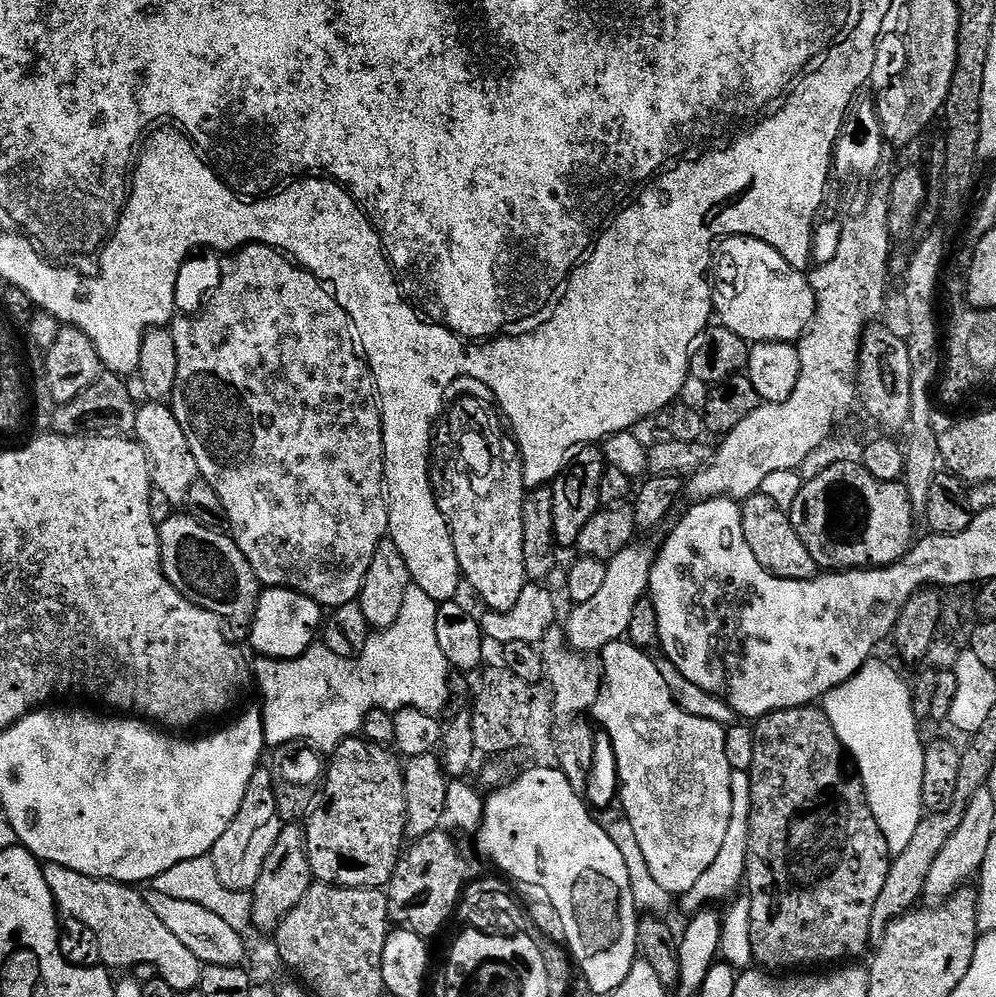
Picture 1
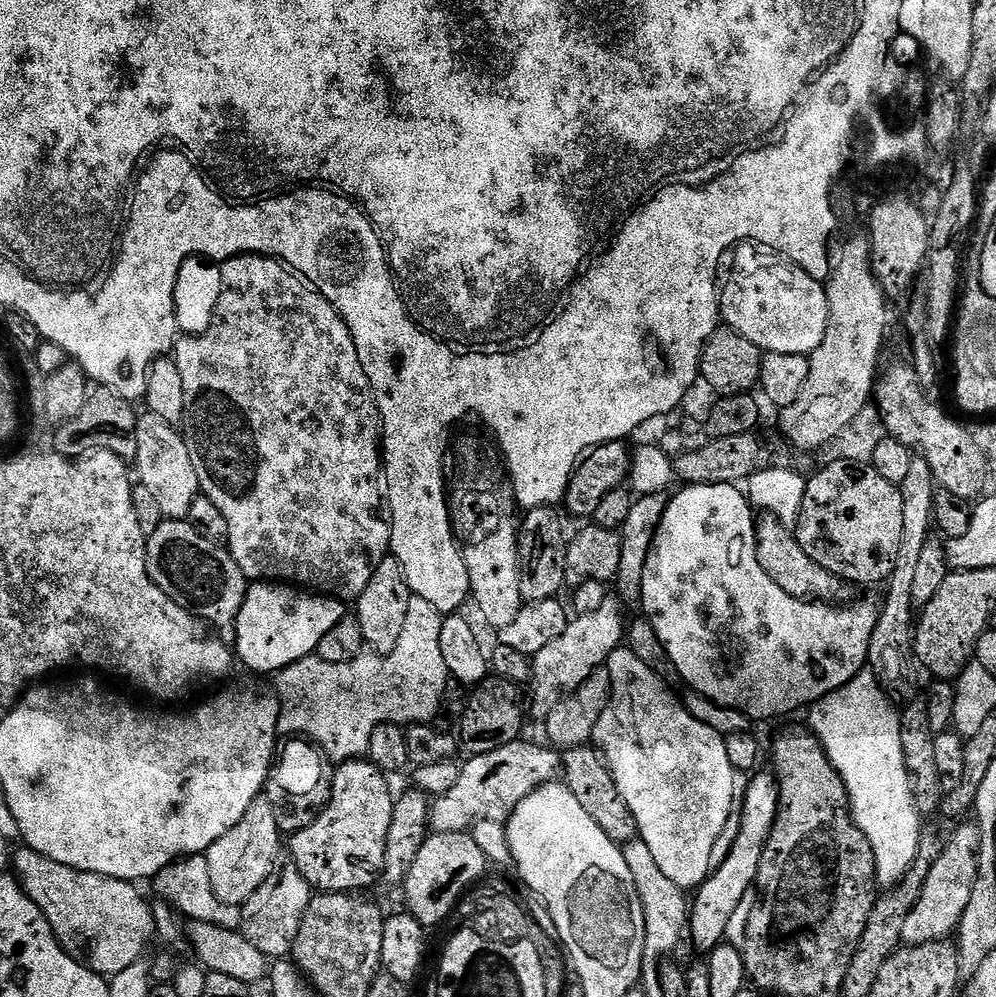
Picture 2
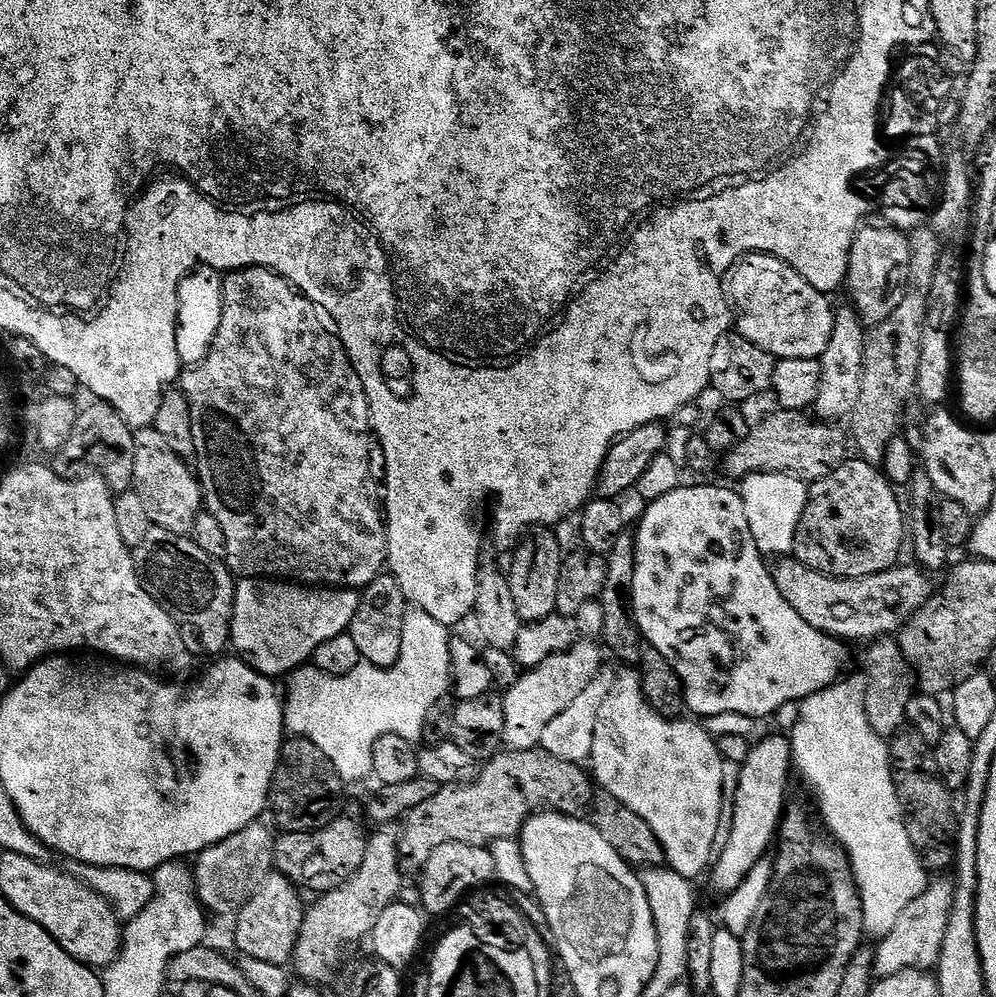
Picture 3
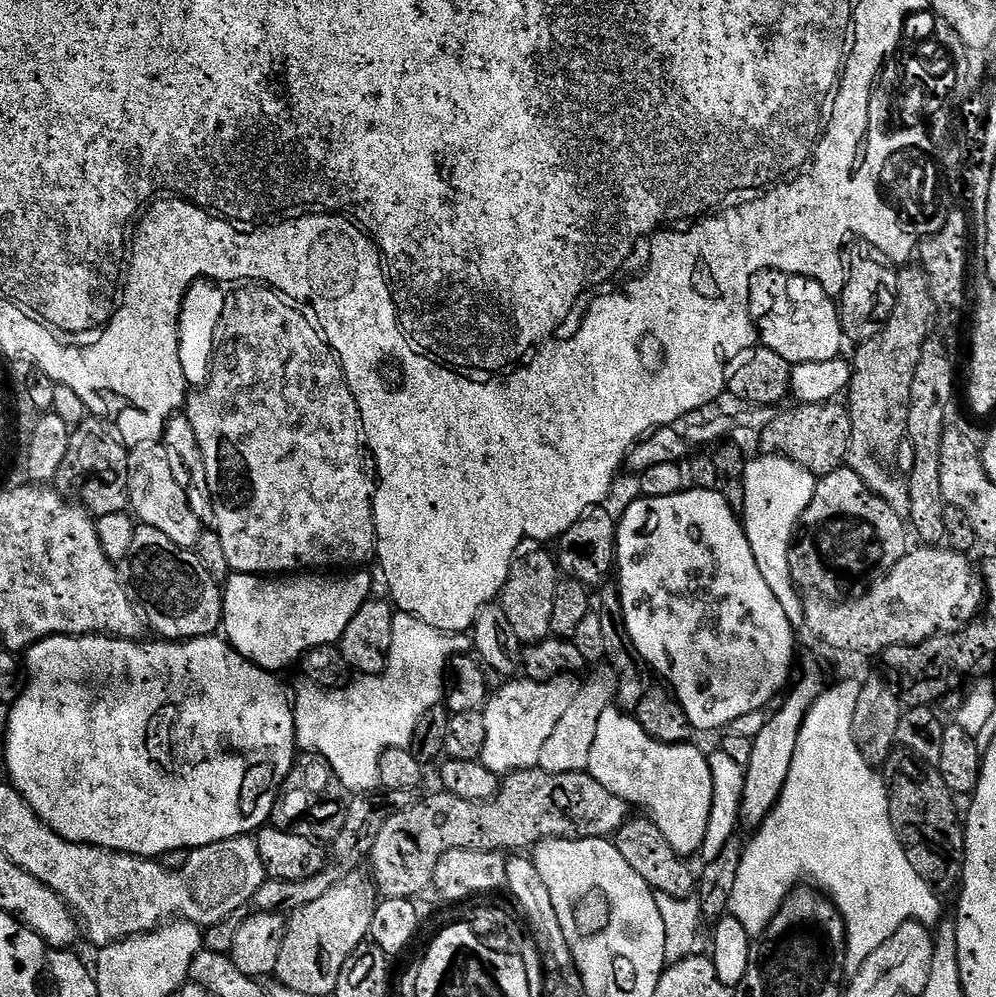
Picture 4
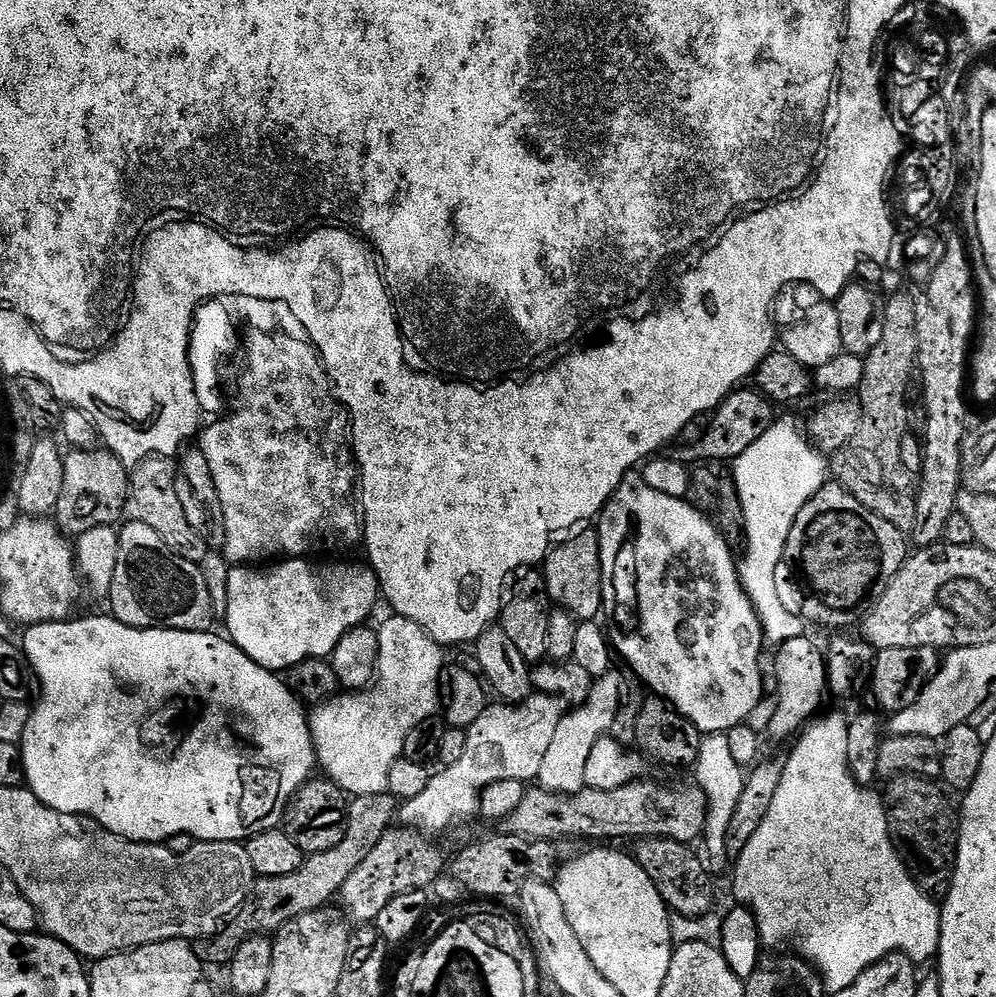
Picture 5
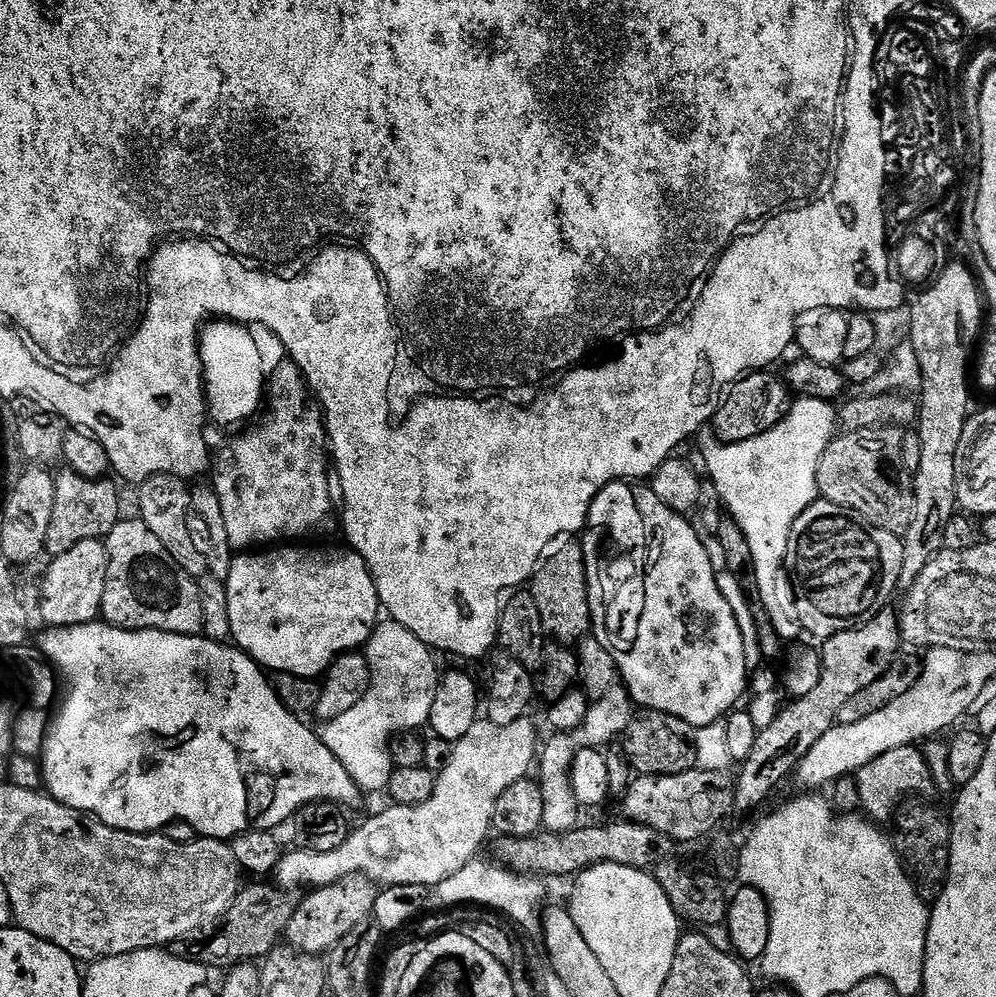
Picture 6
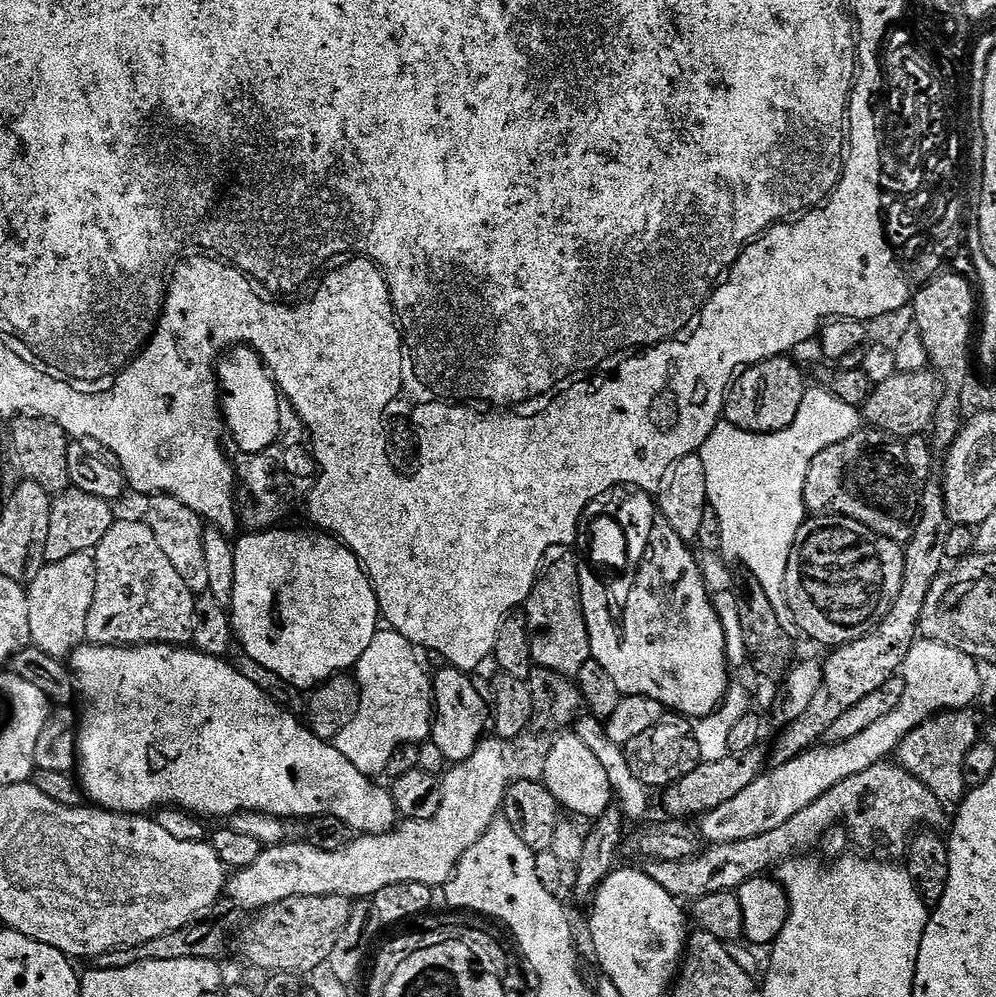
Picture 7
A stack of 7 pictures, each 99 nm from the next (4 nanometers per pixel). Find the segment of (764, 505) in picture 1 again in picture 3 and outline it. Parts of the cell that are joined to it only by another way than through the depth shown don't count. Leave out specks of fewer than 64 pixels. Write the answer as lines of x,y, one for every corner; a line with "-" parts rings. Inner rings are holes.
780,558
772,568
772,577
782,598
786,598
786,602
790,602
790,606
794,606
794,610
816,630
845,642
873,642
899,633
905,622
932,599
933,577
919,566
911,567
897,566
863,576
861,580
842,580
839,576
822,574
795,558

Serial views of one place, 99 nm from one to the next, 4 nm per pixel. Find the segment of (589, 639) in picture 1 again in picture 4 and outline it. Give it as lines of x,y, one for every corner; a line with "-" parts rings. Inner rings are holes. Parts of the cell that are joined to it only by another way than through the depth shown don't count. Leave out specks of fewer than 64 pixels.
571,675
555,676
552,680
530,680
512,678
500,689
491,693
490,699
483,705
485,720
485,745
482,746
479,761
497,774
517,772
539,765
542,746
546,746
554,726
566,714
570,702
574,702
577,681

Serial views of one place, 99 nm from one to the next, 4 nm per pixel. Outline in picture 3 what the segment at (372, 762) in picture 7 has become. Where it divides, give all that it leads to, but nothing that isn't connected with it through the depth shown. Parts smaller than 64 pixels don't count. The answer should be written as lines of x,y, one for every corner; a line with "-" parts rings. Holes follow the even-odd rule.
409,607
406,614
406,622
402,630
402,650
398,662
393,668
375,668
370,663
362,662
354,670
350,670
344,676
335,676
334,674
326,674
322,670
318,670
315,666
301,666
287,677
288,692
286,688
286,699
284,700
284,726
289,733
292,732
296,736
301,736
301,741
307,742
311,747
317,748
322,754
326,754
326,758
330,758
332,763
332,771
340,775
341,781
348,780
364,780
372,776
372,751
374,750
374,742
378,742
378,738
382,738
382,734
398,734
402,738
413,742
420,740
422,734
422,722
426,722
426,714
430,714
430,706
434,706
434,702
438,702
438,698
449,695
450,685
452,683
452,667
450,666
450,639
449,629
442,622
438,622
435,618
430,618
430,614
426,614
426,610
421,608

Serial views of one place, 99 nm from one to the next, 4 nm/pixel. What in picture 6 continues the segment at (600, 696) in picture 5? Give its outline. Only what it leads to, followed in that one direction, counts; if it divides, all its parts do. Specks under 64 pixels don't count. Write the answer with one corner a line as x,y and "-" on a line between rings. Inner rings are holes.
617,686
610,694
606,694
601,700
595,701
589,707
588,714
582,726
578,726
572,732
552,734
548,745
543,745
538,756
538,783
542,790
542,818
544,819
543,831
546,832
571,832
581,823
580,812
582,806
574,794
572,785
572,763
576,753
583,748
603,749
613,743
617,738
623,737
624,731
631,726
634,719
634,701
627,687

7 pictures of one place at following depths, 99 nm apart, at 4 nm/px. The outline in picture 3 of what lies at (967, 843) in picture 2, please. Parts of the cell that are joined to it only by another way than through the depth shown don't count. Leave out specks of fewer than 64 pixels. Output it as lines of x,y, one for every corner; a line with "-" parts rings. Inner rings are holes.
933,879
928,889
918,898
914,898
914,902
906,906
906,910
902,910
898,922
894,922
894,930
890,930
883,936
877,943
880,945
875,945
875,975
883,978
911,968
935,969
940,963
942,942
946,942
946,928
950,926
950,916
955,901
955,883
951,879
949,881

